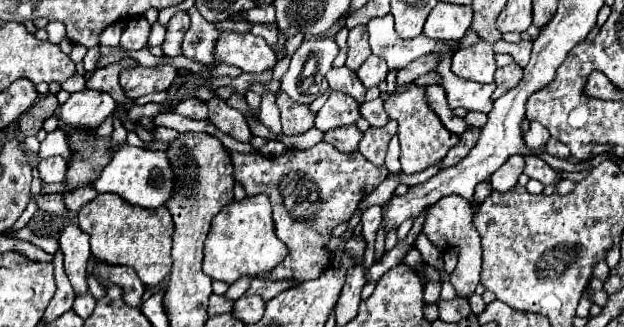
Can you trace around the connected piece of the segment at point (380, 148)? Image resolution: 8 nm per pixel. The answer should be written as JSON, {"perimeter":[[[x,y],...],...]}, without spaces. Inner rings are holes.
{"perimeter":[[[388,120],[388,124],[382,126],[382,128],[370,126],[370,128],[364,132],[364,138],[360,140],[358,150],[360,150],[360,152],[364,154],[364,158],[370,160],[372,164],[384,166],[386,148],[388,148],[390,138],[396,134],[396,128],[398,128],[398,122],[394,122],[394,120]]]}

